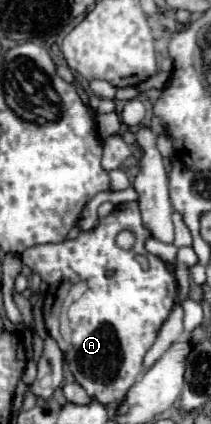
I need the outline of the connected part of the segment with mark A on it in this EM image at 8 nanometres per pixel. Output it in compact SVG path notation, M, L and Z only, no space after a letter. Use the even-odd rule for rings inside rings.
M130 203L118 205L108 217L100 219L96 229L82 231L76 239L34 245L22 253L22 263L48 283L44 299L48 335L54 337L64 351L74 379L102 405L122 399L134 385L136 377L142 373L142 357L156 341L178 297L174 273L162 259L144 249L144 241L150 237L152 233L142 223L138 203ZM120 231L134 233L136 243L132 249L118 247L116 235ZM136 255L148 259L148 271L140 269L134 261ZM78 281L86 281L88 289L80 299L66 305L68 291Z

